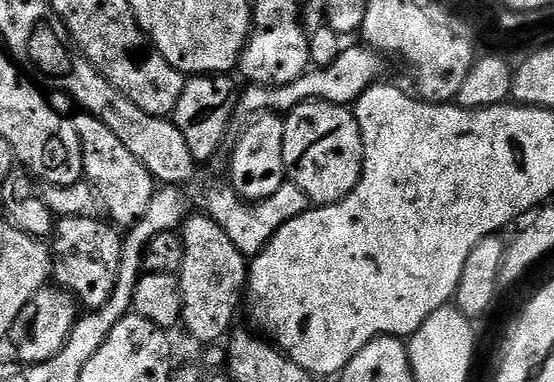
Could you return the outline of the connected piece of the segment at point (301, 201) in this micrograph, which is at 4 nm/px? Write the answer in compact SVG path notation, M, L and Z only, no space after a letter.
M289 181L280 185L280 189L276 189L276 193L272 193L272 197L262 199L259 203L243 201L234 192L229 182L214 183L203 193L202 203L206 206L203 207L205 214L209 215L212 221L216 221L216 225L220 225L220 229L224 229L224 233L228 233L228 237L232 237L232 245L236 245L236 249L240 249L240 253L247 257L260 254L272 241L272 237L276 237L276 233L280 233L280 229L284 229L284 225L288 225L288 221L300 217L312 207L304 189L300 189Z

